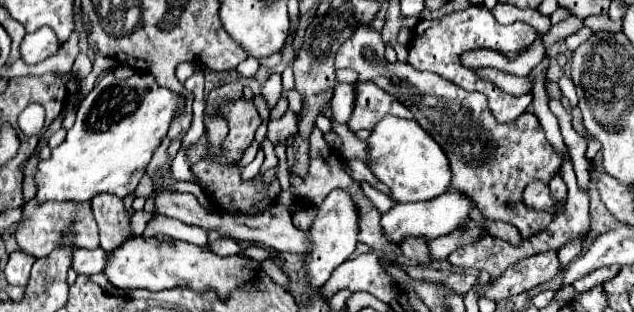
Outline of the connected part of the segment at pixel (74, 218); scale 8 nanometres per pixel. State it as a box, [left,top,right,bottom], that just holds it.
[17,200,99,258]

